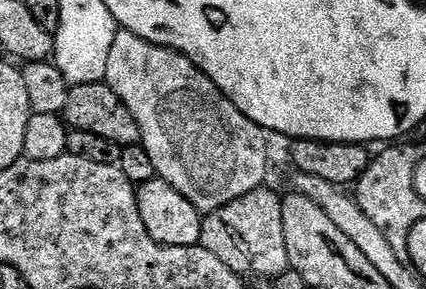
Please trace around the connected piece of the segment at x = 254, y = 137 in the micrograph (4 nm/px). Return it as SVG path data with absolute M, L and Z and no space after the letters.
M119 31L108 54L108 71L105 84L116 91L123 103L138 120L142 132L140 144L155 164L157 176L166 181L176 191L203 214L224 207L248 191L263 188L266 168L270 165L270 145L266 142L267 130L260 128L255 121L248 119L208 79L205 71L192 59L163 45L140 39L140 35Z

